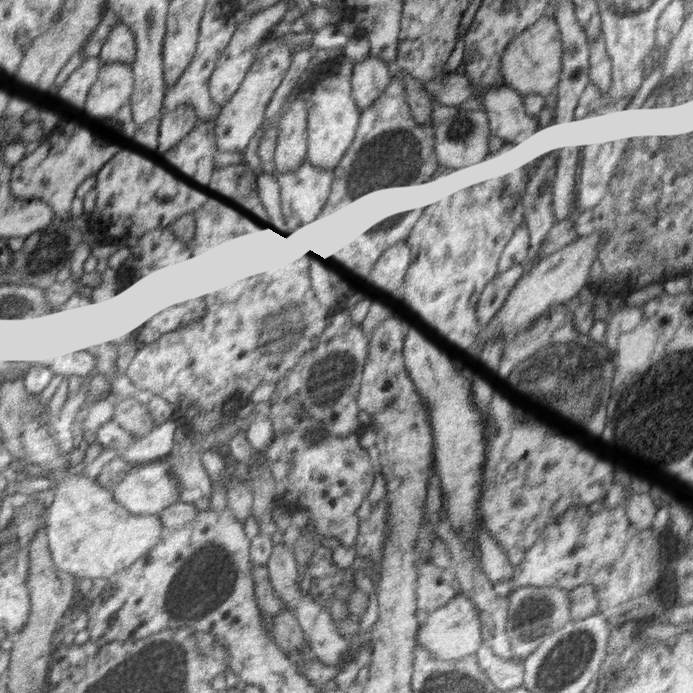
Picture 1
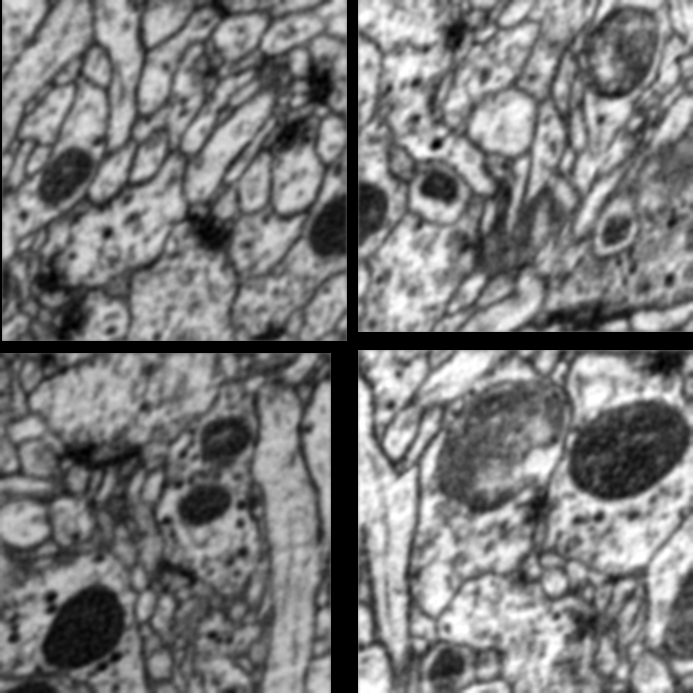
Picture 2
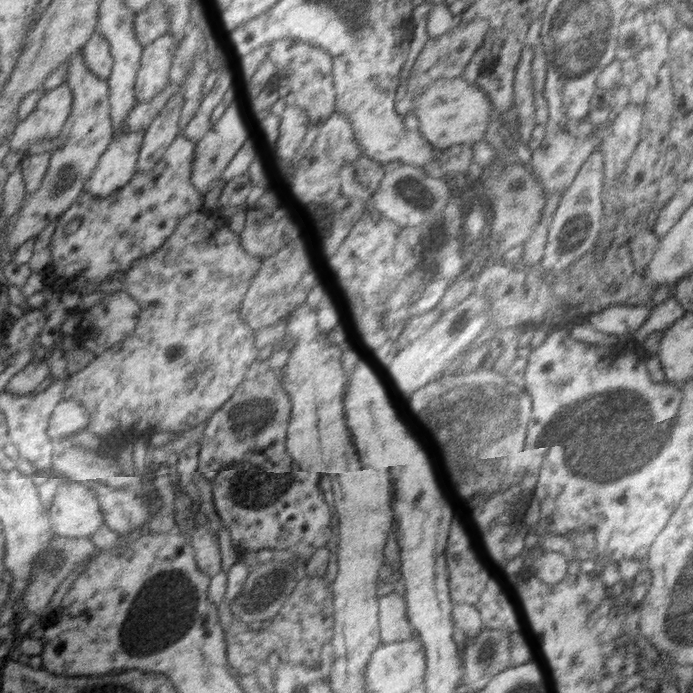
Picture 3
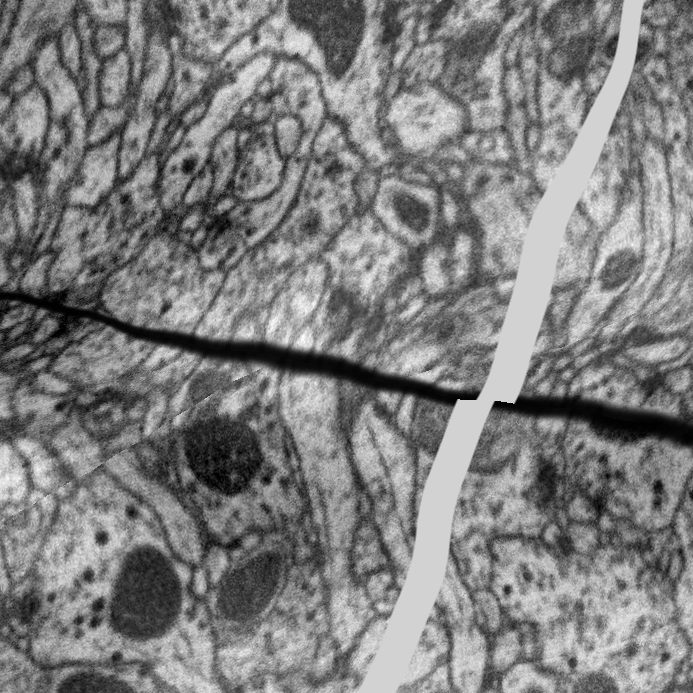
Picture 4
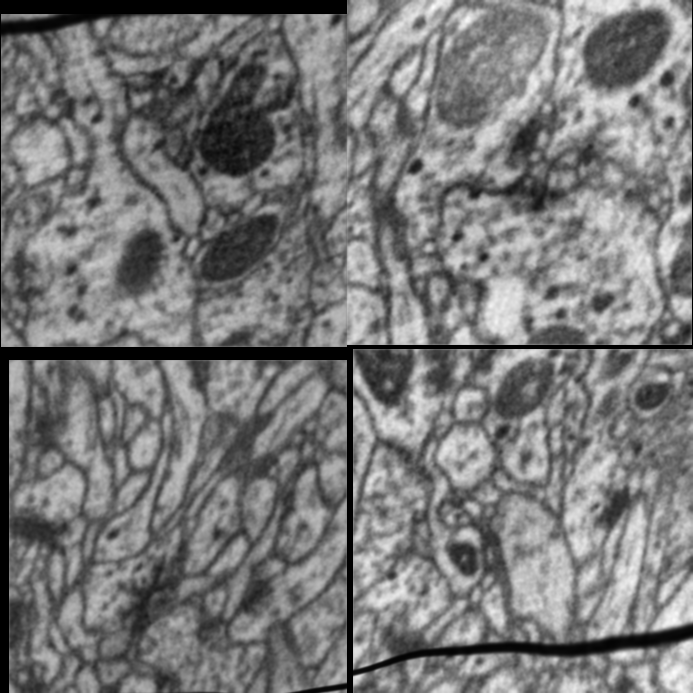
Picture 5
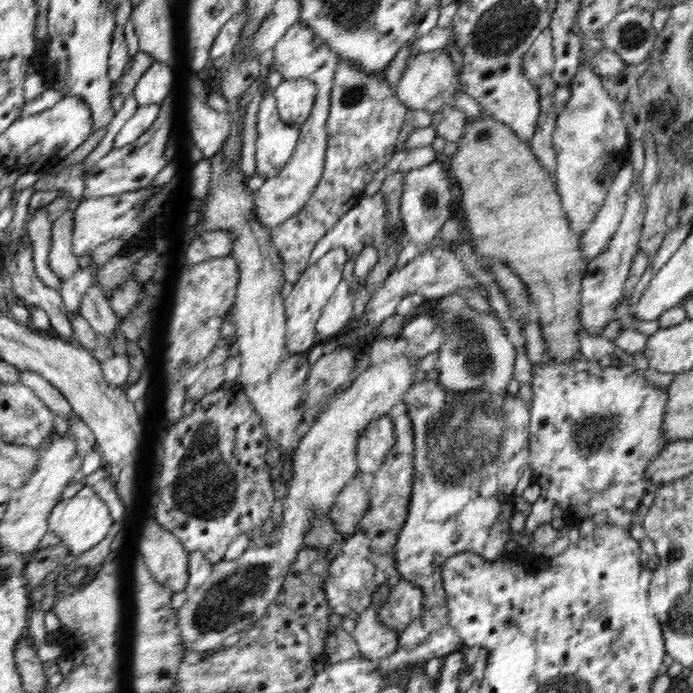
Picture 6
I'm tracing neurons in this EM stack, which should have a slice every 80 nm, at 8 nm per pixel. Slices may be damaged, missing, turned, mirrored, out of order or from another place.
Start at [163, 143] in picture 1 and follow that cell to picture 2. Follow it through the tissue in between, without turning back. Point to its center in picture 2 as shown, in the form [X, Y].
[150, 157]

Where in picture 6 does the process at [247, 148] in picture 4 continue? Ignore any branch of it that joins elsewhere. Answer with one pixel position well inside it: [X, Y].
[276, 140]

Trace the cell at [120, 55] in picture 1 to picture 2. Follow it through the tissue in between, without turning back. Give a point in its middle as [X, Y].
[98, 66]

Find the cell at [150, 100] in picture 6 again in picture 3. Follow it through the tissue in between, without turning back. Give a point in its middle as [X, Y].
[154, 76]

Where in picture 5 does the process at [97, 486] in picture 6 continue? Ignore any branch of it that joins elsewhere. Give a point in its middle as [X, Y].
[81, 151]

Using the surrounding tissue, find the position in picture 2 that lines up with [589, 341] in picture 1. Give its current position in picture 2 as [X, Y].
[550, 382]

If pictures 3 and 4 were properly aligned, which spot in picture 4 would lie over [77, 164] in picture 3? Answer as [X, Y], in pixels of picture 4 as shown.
[62, 180]

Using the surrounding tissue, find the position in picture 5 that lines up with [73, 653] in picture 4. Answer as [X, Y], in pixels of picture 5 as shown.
[68, 332]

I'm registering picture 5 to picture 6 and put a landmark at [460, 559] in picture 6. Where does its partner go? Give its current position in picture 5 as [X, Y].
[459, 186]

